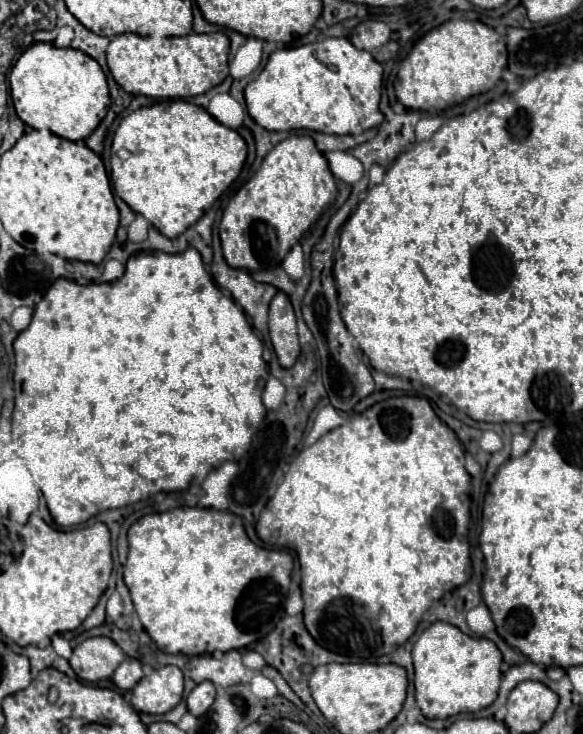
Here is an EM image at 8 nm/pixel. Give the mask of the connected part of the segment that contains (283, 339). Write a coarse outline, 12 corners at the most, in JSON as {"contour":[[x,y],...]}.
{"contour":[[282,291],[270,303],[268,331],[280,367],[300,355],[296,317]]}

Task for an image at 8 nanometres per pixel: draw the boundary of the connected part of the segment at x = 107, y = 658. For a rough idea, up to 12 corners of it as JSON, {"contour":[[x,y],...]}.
{"contour":[[108,637],[82,641],[70,665],[88,683],[112,677],[124,661]]}

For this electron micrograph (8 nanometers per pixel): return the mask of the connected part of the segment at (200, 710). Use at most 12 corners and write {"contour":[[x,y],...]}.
{"contour":[[200,683],[188,695],[188,713],[202,717],[214,701],[214,685]]}

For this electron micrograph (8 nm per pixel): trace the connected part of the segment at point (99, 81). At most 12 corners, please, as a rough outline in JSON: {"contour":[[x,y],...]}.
{"contour":[[34,43],[10,71],[32,129],[84,141],[112,103],[106,75],[70,47]]}

